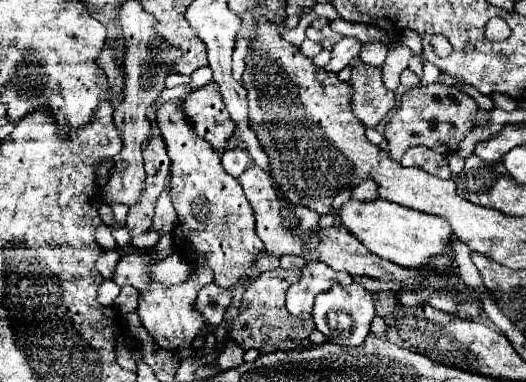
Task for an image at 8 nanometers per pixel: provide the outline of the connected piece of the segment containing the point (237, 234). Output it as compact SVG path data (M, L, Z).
M182 98L164 102L156 112L156 126L166 142L168 156L172 160L172 202L178 212L178 228L174 228L174 244L178 252L194 266L210 266L214 270L214 282L222 288L236 286L230 308L224 320L230 322L238 316L242 292L254 276L260 272L250 270L254 256L262 250L262 240L254 232L254 212L246 200L236 178L224 172L220 156L202 140L192 122L186 118Z

